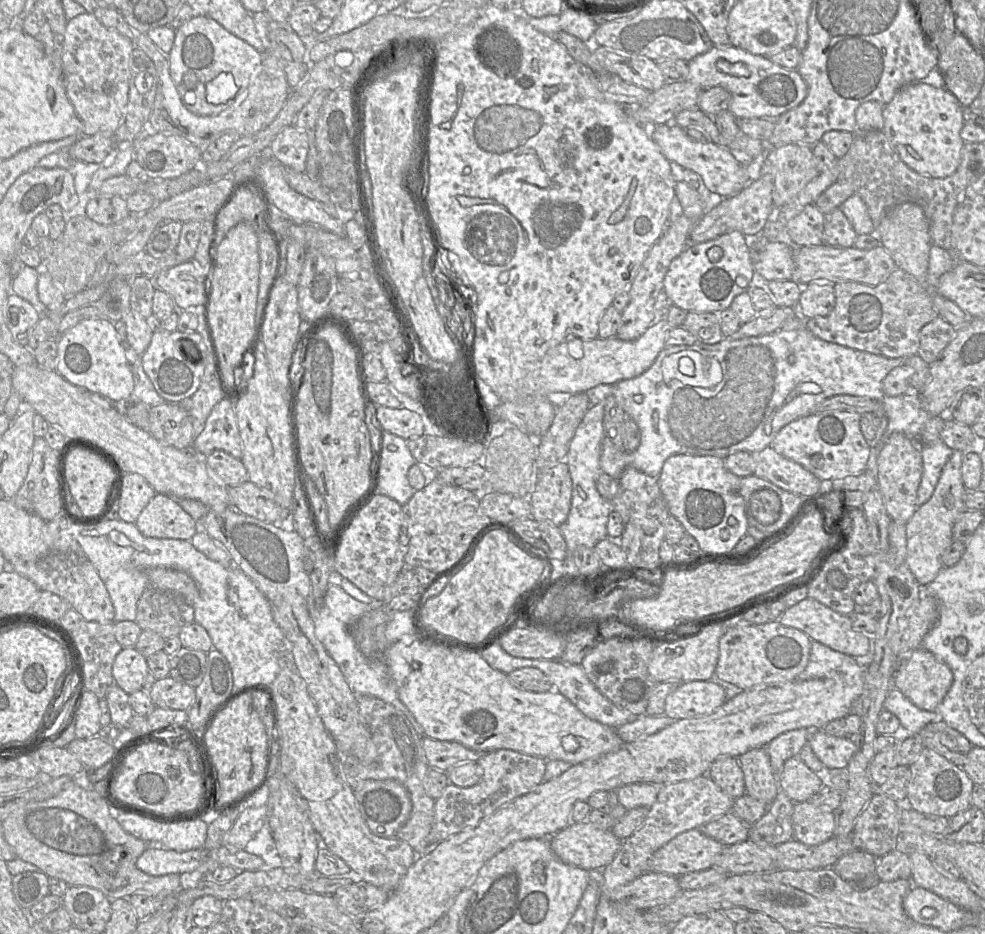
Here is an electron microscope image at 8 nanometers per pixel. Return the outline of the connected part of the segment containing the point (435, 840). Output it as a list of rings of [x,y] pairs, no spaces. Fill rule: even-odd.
[[[502,749],[480,754],[477,764],[481,770],[481,779],[476,785],[461,788],[449,783],[441,797],[435,800],[434,823],[427,836],[427,853],[455,834],[475,827],[503,805],[540,785],[543,782],[546,760]]]

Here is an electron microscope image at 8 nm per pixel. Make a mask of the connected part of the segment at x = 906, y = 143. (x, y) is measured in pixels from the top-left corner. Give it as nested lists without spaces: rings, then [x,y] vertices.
[[[914,82],[902,87],[890,103],[883,108],[884,127],[881,130],[900,159],[913,171],[932,178],[945,178],[958,168],[965,144],[960,132],[965,125],[964,108],[945,87],[935,87],[927,82]]]

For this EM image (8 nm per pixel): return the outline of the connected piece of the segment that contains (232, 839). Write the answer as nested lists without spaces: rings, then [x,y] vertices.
[[[266,805],[244,809],[223,836],[223,845],[229,850],[244,850],[246,844],[267,824]]]

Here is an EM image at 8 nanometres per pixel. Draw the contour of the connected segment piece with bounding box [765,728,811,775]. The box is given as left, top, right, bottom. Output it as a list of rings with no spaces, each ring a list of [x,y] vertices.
[[[805,728],[787,731],[765,746],[775,775],[782,772],[784,763],[789,758],[798,756],[802,747],[808,742],[810,733],[811,730]]]

